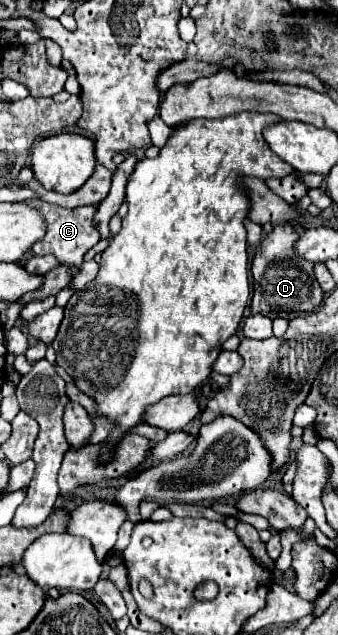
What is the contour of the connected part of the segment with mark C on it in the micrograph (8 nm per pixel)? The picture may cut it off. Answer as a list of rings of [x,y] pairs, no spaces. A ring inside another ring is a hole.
[[[28,201],[28,203],[34,205],[46,217],[46,223],[48,223],[46,237],[34,245],[34,255],[54,255],[60,263],[72,265],[74,273],[78,273],[78,267],[82,265],[86,251],[100,241],[98,231],[96,231],[96,227],[92,223],[96,207],[86,205],[86,207],[66,209],[66,207],[60,207],[60,205],[46,203],[46,201]]]

